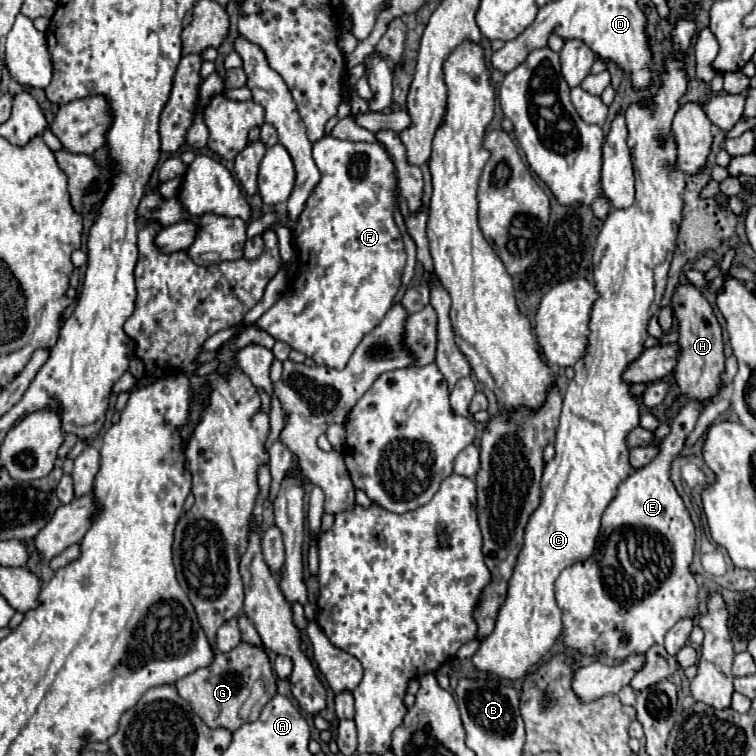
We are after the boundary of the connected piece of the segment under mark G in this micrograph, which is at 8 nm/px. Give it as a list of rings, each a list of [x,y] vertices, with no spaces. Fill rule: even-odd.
[[[245,641],[239,643],[233,651],[217,653],[209,667],[203,667],[203,669],[197,669],[197,671],[185,675],[183,679],[179,679],[175,683],[175,687],[177,687],[179,695],[193,707],[193,711],[203,719],[203,723],[207,727],[211,727],[211,729],[223,727],[231,733],[237,731],[237,727],[241,727],[245,723],[257,721],[265,703],[269,703],[269,699],[273,699],[273,695],[277,695],[275,675],[273,675],[267,653],[263,651],[261,645],[251,645]],[[255,681],[263,681],[265,693],[255,701],[249,715],[243,719],[241,709],[243,709],[245,701],[251,697],[251,689],[253,689]]]

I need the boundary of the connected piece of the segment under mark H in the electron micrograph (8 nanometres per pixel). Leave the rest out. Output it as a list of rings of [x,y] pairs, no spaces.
[[[691,283],[679,285],[675,289],[671,309],[673,309],[673,317],[677,319],[677,329],[679,329],[677,343],[681,343],[681,359],[677,359],[677,367],[673,371],[675,381],[681,387],[681,393],[685,393],[689,399],[705,401],[717,393],[719,375],[725,369],[721,325],[713,313],[713,307],[705,299],[705,295]]]

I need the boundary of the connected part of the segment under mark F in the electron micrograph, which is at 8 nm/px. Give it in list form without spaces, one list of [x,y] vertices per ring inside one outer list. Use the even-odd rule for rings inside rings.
[[[329,135],[313,143],[313,159],[321,171],[321,183],[307,201],[299,223],[293,225],[293,239],[297,245],[297,275],[291,281],[287,297],[281,297],[255,323],[257,329],[269,333],[273,339],[289,343],[293,349],[311,357],[317,365],[343,369],[359,345],[359,341],[377,327],[377,323],[391,309],[393,297],[401,287],[405,269],[403,235],[393,219],[397,207],[395,199],[395,167],[387,151],[377,143],[353,143],[333,139]]]

